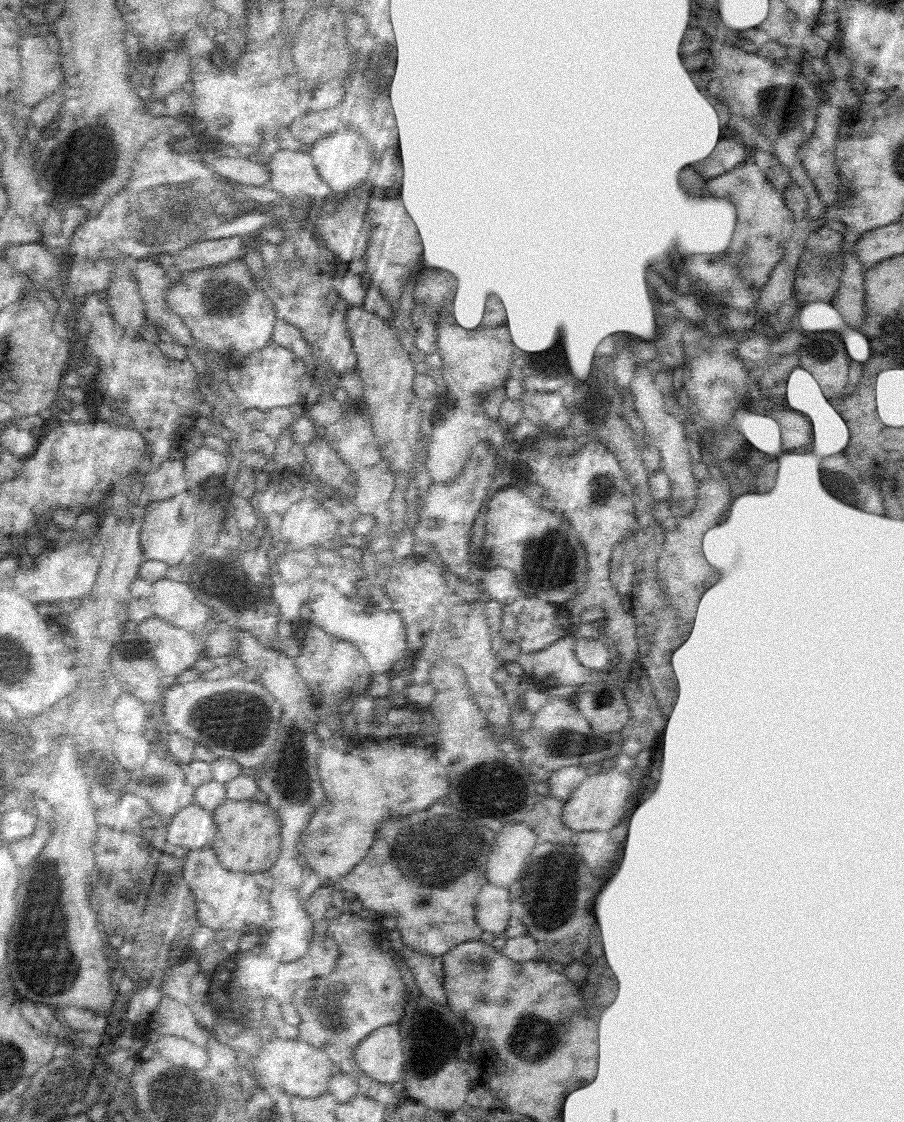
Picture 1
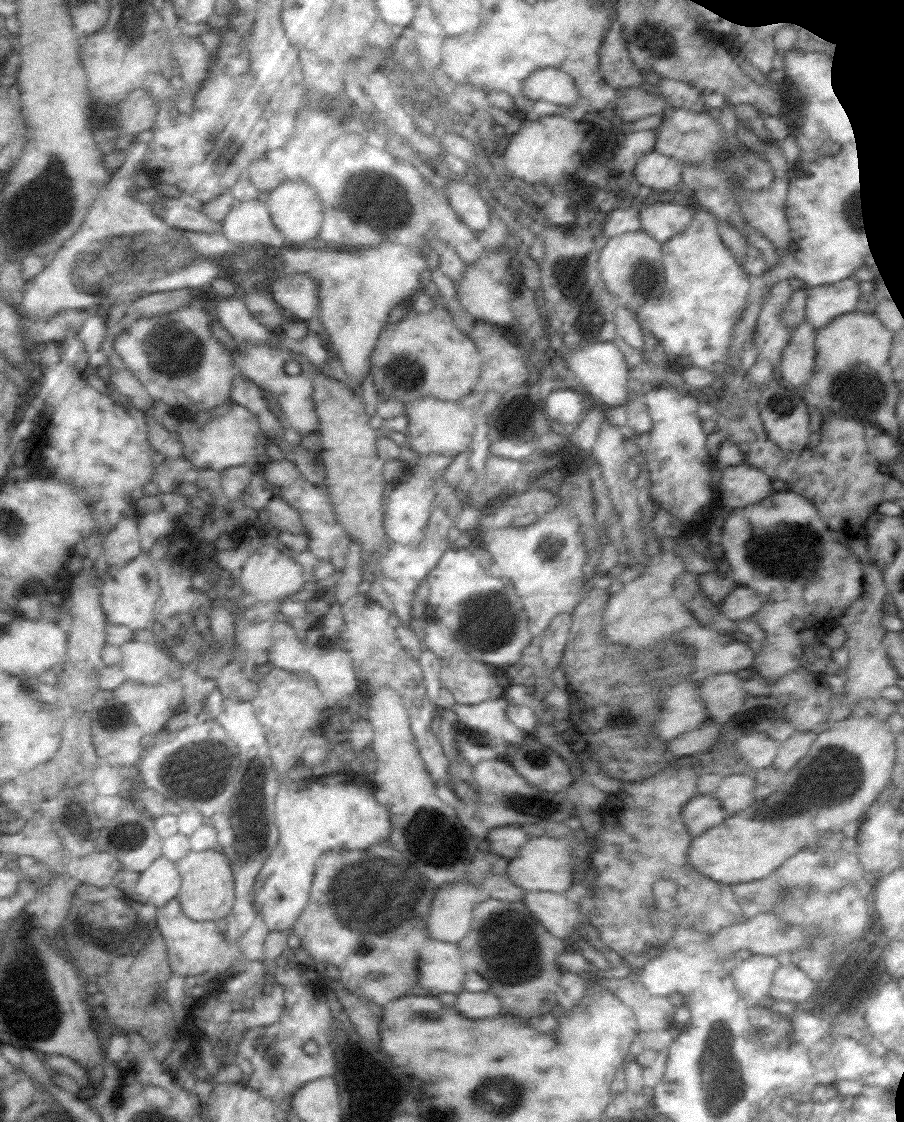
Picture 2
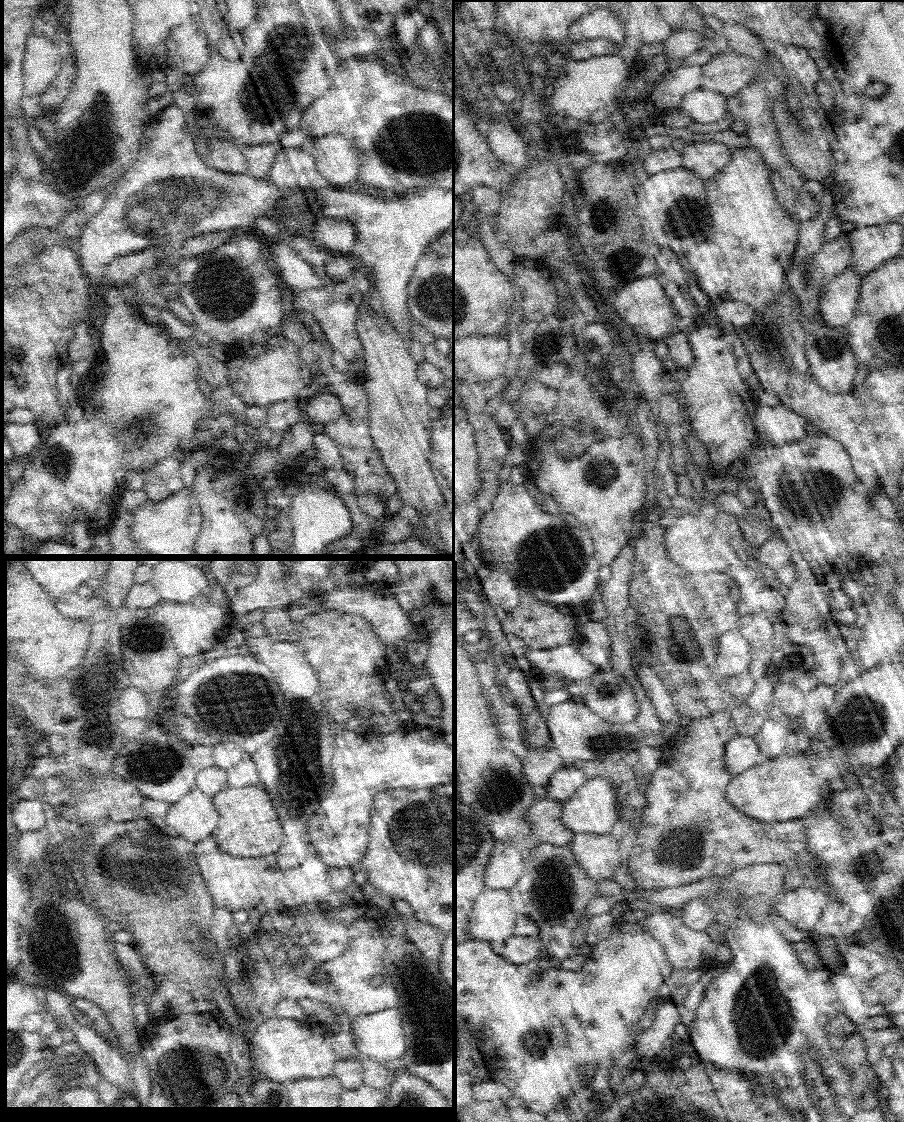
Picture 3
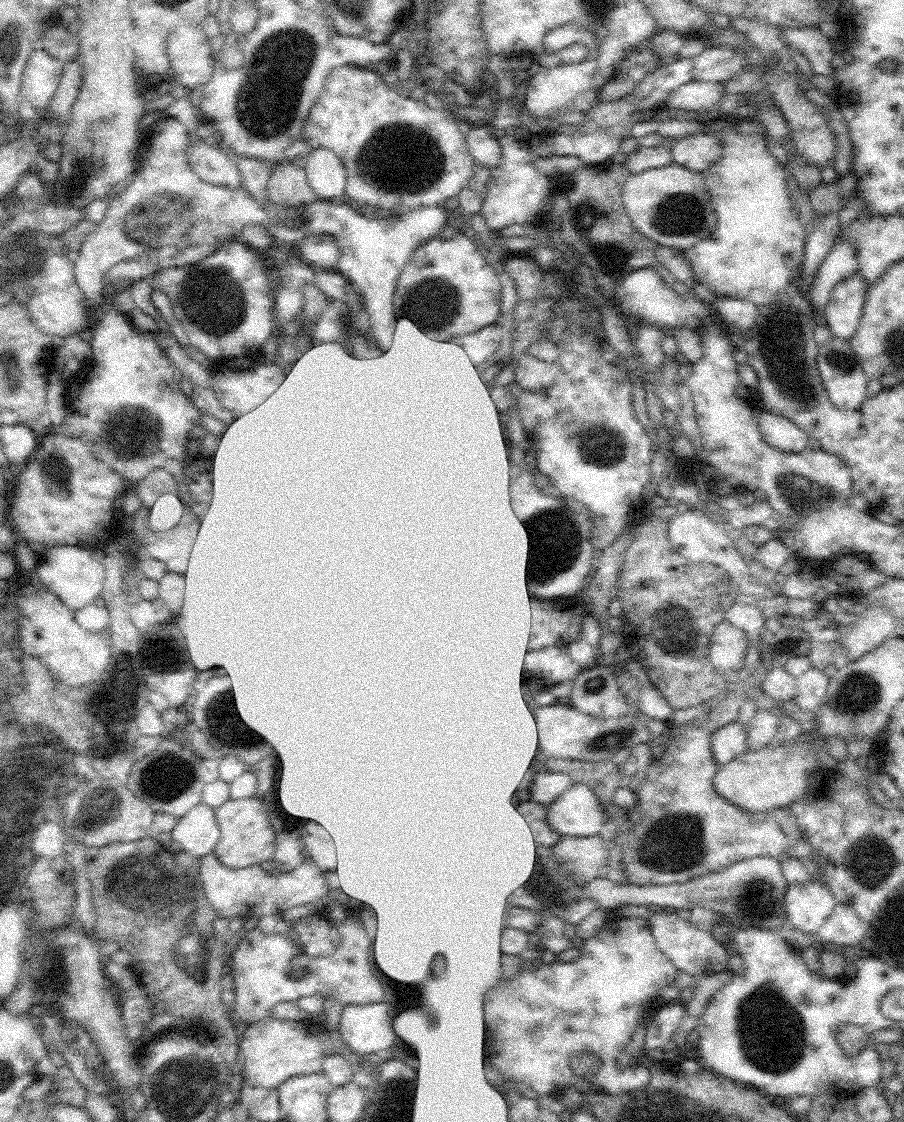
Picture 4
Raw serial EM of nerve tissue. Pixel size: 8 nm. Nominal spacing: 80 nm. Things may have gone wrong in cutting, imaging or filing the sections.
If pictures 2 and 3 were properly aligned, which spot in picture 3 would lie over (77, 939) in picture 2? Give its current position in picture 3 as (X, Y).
(103, 875)

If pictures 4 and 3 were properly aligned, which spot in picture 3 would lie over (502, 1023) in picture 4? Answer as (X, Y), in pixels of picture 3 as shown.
(507, 1037)

